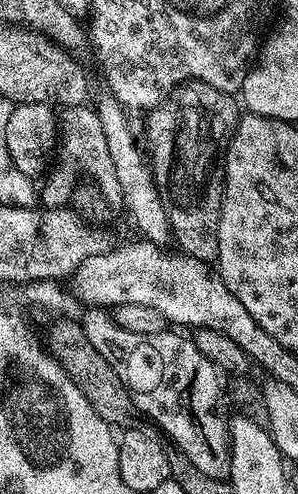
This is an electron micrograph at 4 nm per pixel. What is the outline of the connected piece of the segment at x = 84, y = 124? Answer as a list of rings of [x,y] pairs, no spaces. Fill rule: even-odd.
[[[87,105],[62,108],[61,118],[58,120],[58,134],[61,136],[61,142],[57,147],[59,164],[55,163],[42,180],[42,183],[44,182],[42,206],[44,208],[67,207],[70,204],[71,194],[75,191],[75,178],[79,174],[88,175],[99,186],[100,193],[109,202],[115,205],[122,204],[121,189],[117,183],[116,172],[109,157],[108,144],[105,141],[101,123],[98,121],[97,111]]]

